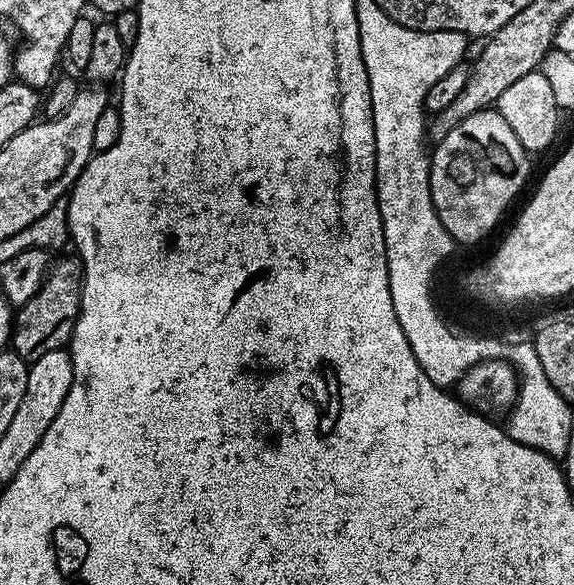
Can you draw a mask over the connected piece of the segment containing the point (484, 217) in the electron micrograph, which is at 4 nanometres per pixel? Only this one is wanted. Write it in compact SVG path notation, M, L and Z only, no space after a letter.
M487 109L464 117L448 137L437 140L430 155L430 192L436 213L453 237L455 244L478 243L498 222L506 211L506 206L517 197L530 175L531 156L516 141L516 133L508 126L508 121L500 117L497 109Z

